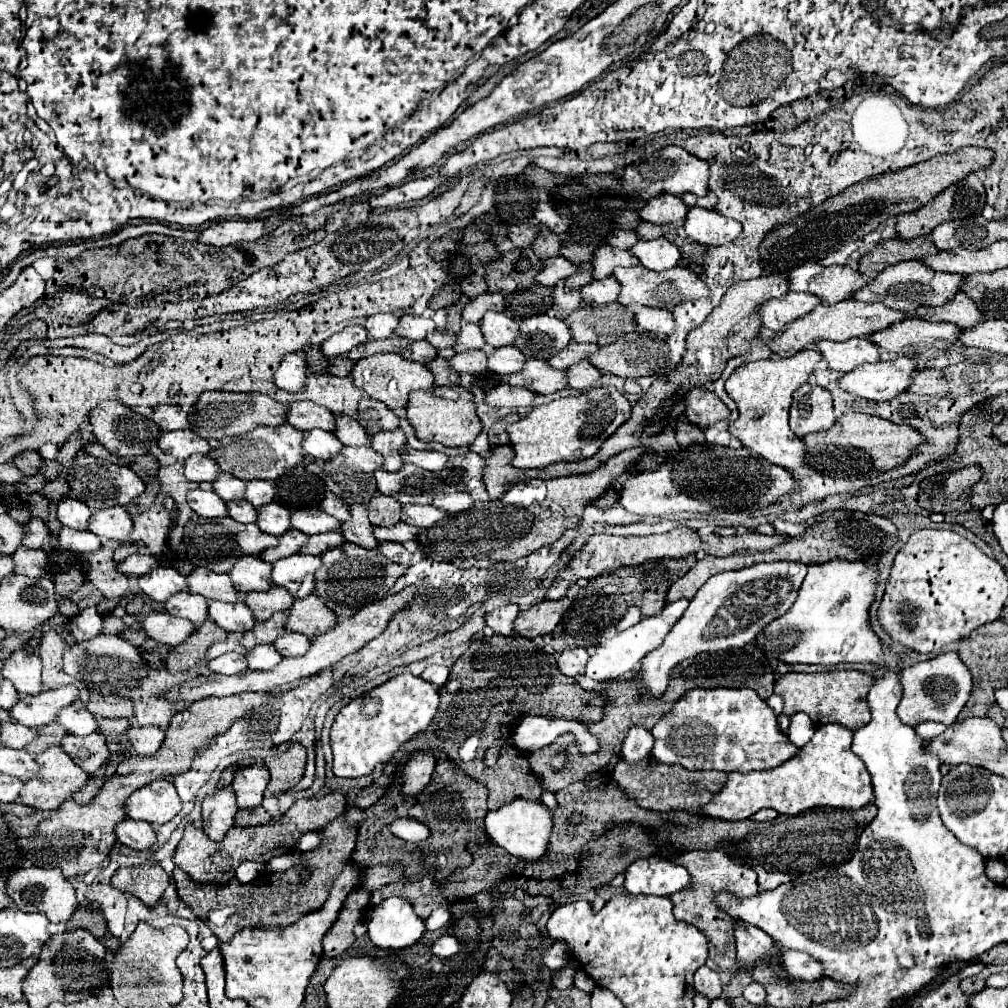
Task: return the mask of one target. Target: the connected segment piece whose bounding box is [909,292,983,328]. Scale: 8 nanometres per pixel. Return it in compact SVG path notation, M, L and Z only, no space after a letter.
M963 292L955 294L949 302L945 302L939 308L919 308L909 314L923 320L933 320L933 322L951 322L951 324L957 324L959 328L973 328L983 320L975 302L971 302L971 298Z

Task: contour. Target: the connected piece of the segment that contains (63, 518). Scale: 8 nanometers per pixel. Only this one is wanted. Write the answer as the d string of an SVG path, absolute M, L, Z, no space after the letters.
M65 498L57 504L57 518L63 526L75 528L75 530L85 530L87 522L91 518L91 510L87 508L87 504L73 500L73 498Z

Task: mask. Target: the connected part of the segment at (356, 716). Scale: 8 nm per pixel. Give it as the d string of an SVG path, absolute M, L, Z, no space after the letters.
M401 672L381 686L353 698L339 710L331 726L333 774L339 778L361 778L371 774L377 764L385 764L401 744L431 724L437 706L439 692L411 672Z

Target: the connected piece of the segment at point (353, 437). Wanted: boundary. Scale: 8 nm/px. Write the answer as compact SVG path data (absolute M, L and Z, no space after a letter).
M337 416L337 422L335 422L335 432L333 432L341 444L345 446L369 446L369 436L367 432L357 424L355 418L349 418L349 416Z

